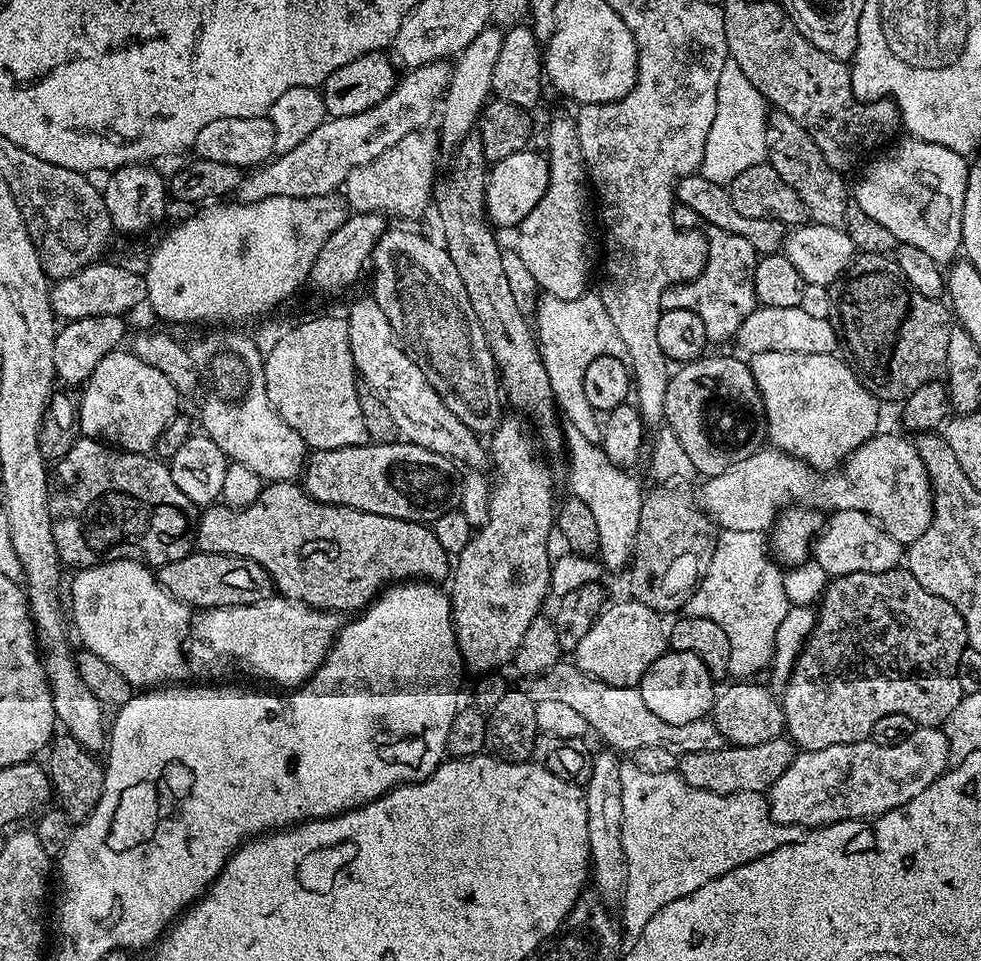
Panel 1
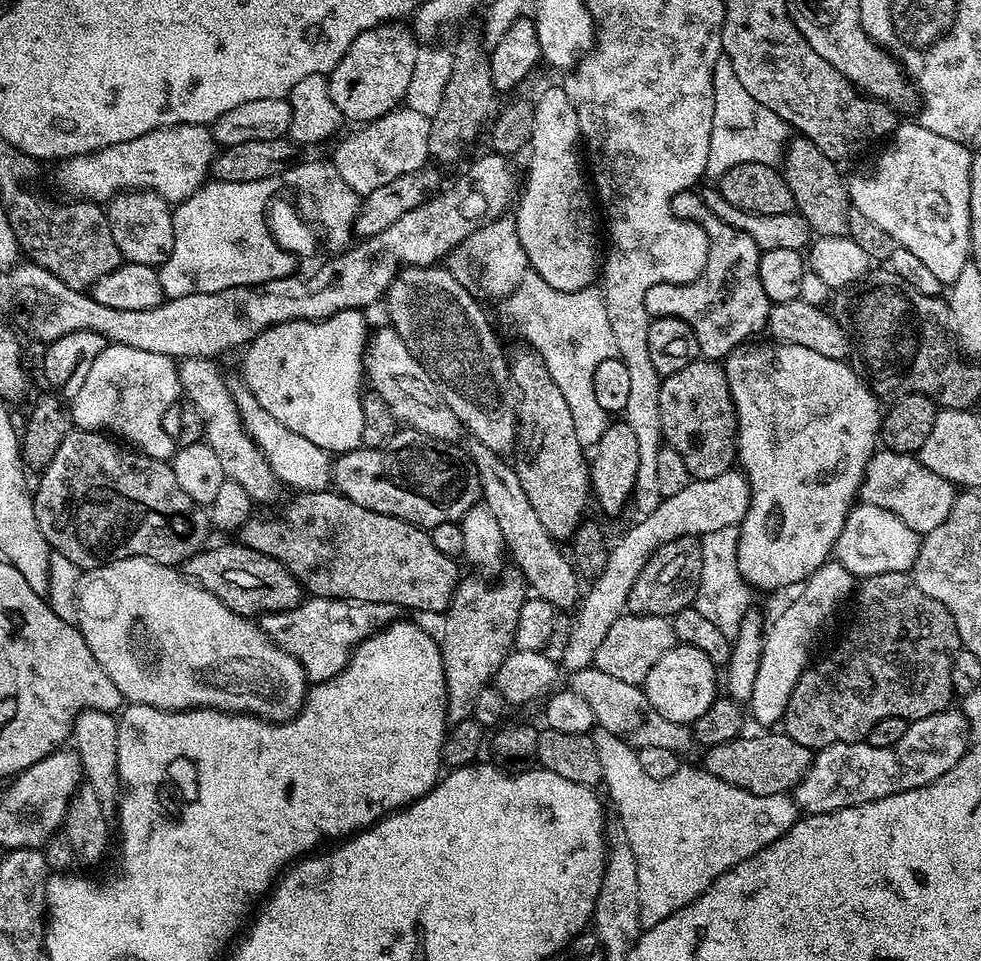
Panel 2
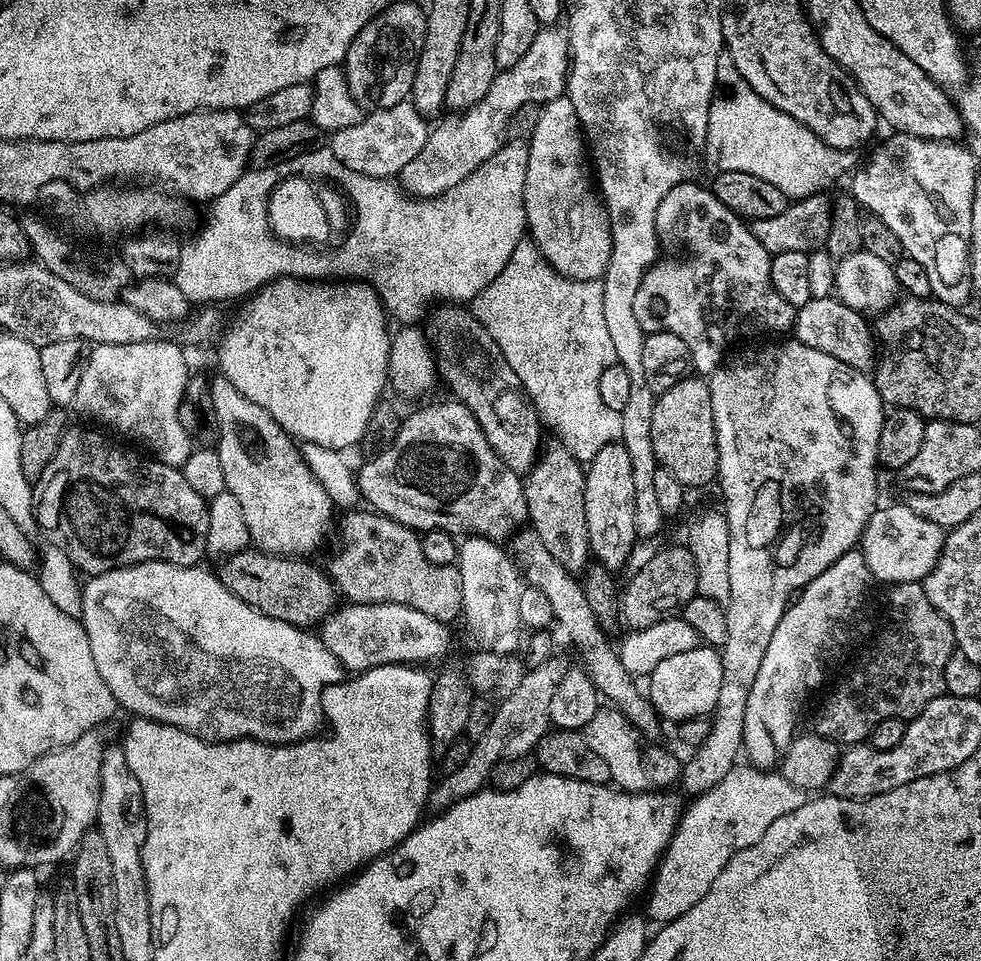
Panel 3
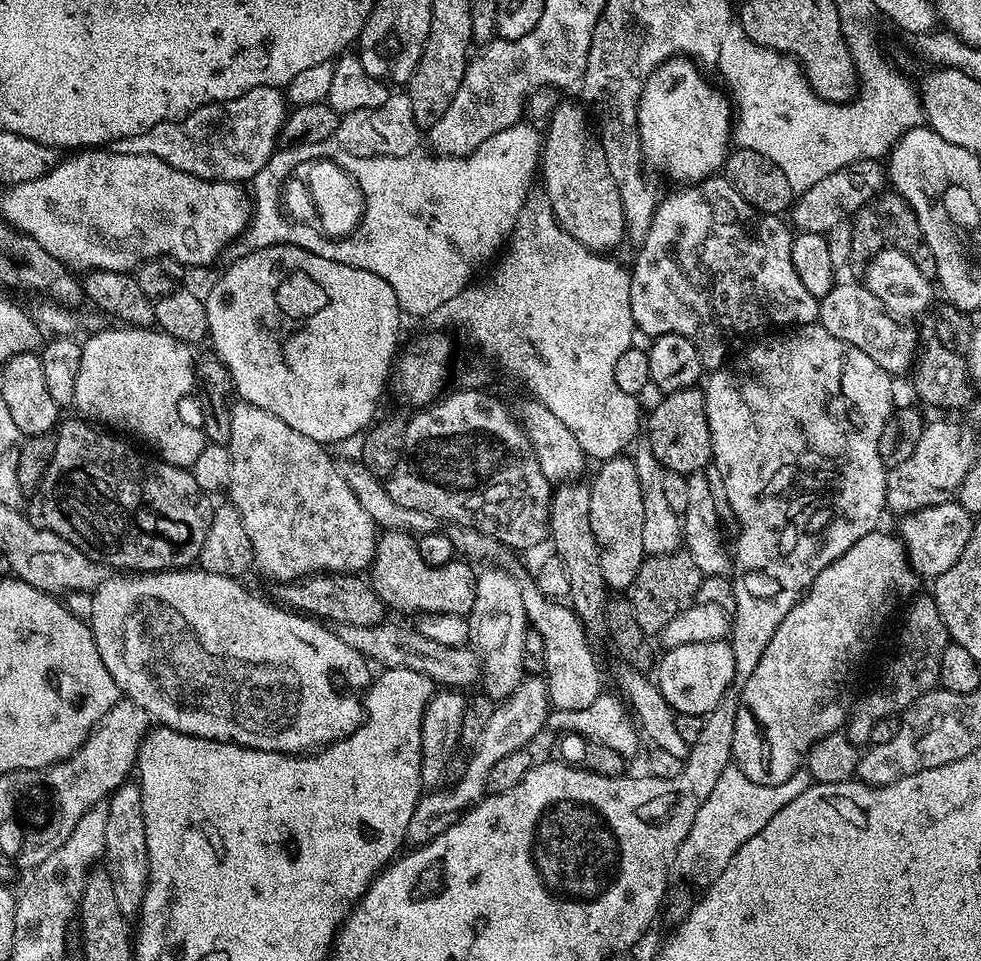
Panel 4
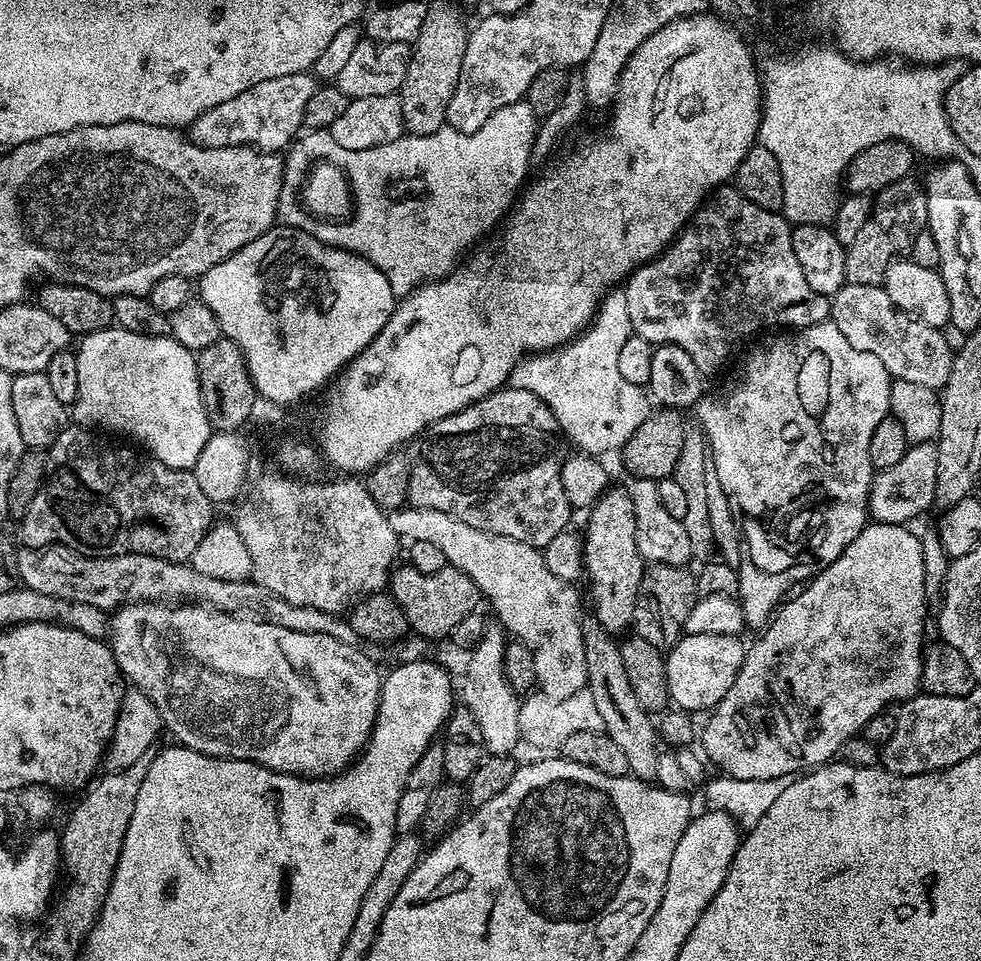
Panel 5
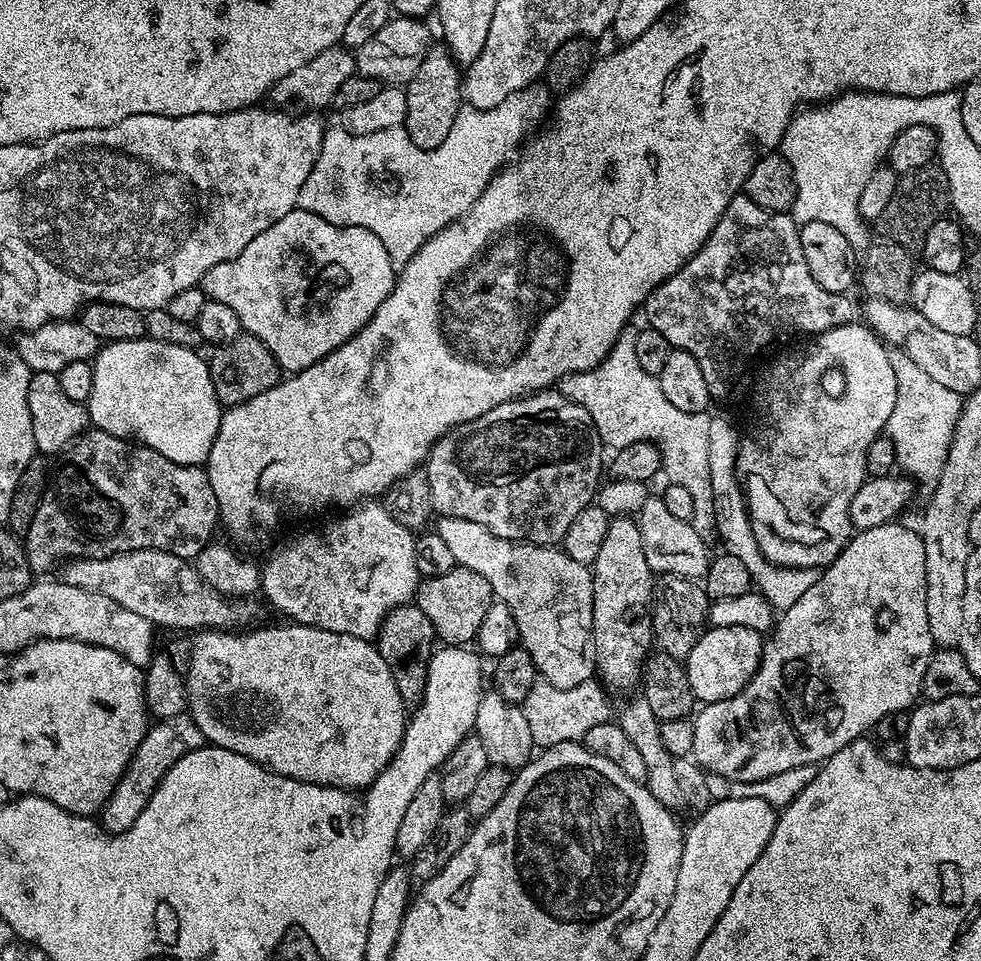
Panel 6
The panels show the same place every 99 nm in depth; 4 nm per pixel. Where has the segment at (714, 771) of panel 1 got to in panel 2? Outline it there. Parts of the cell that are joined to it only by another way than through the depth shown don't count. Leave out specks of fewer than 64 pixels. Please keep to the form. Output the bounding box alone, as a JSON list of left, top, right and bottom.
[703,732,813,796]

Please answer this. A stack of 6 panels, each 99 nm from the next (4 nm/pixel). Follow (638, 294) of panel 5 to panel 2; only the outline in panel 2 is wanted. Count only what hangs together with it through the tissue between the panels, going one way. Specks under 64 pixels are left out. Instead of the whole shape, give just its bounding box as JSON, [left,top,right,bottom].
[646,191,773,362]

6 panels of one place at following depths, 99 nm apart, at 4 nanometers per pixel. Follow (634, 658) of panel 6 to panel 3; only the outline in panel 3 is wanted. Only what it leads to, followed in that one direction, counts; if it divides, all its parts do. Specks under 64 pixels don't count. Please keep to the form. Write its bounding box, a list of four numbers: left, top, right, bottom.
[584,442,638,569]

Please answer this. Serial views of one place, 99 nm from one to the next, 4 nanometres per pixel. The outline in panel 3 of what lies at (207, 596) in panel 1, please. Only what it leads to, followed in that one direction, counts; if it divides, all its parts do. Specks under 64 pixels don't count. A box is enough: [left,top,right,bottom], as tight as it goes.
[218,546,338,628]

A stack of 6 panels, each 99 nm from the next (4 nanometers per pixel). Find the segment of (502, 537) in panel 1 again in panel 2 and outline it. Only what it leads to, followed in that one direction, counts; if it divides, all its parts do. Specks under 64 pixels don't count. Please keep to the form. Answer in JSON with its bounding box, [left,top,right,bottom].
[438,571,526,725]

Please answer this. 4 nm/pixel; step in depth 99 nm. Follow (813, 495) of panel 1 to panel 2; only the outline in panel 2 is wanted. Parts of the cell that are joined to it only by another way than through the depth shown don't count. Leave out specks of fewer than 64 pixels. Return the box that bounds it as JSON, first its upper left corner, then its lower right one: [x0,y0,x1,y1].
[560,450,957,672]

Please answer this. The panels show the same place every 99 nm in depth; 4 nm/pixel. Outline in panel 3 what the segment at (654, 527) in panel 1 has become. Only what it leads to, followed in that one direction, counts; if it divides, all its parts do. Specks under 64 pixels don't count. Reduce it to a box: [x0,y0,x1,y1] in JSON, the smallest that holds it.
[619,546,697,630]

